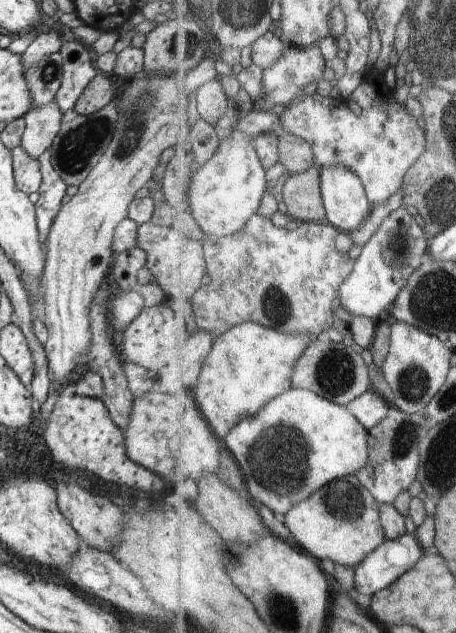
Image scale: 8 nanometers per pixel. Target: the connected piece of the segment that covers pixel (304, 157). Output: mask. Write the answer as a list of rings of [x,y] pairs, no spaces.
[[[286,132],[281,136],[281,163],[292,173],[299,174],[318,165],[314,146],[302,136]]]

